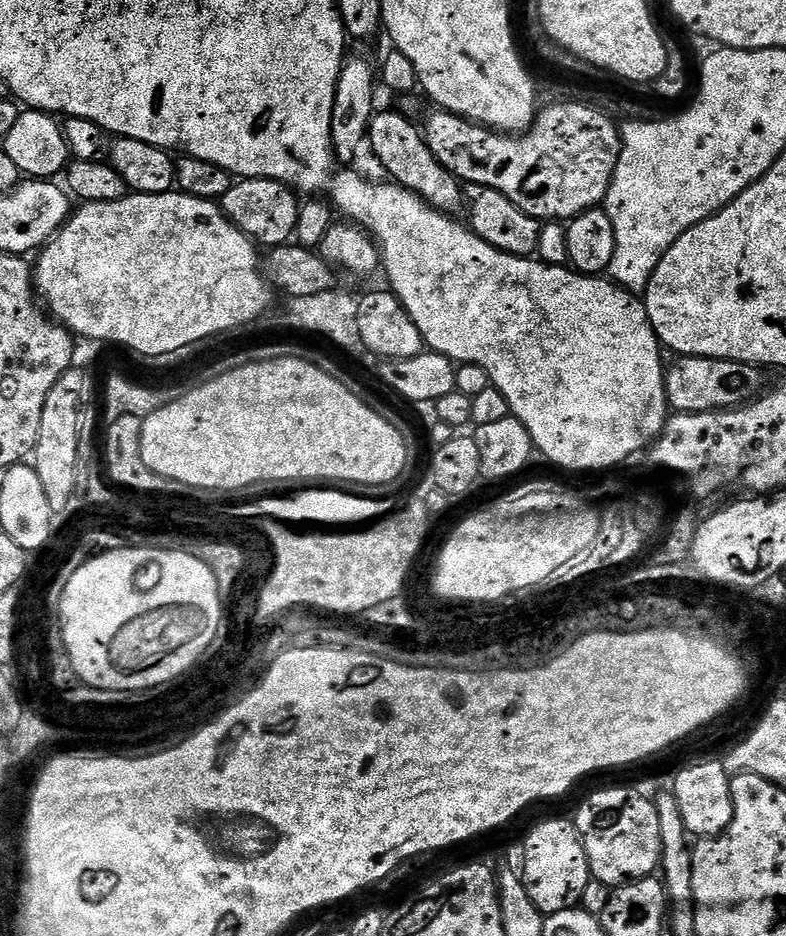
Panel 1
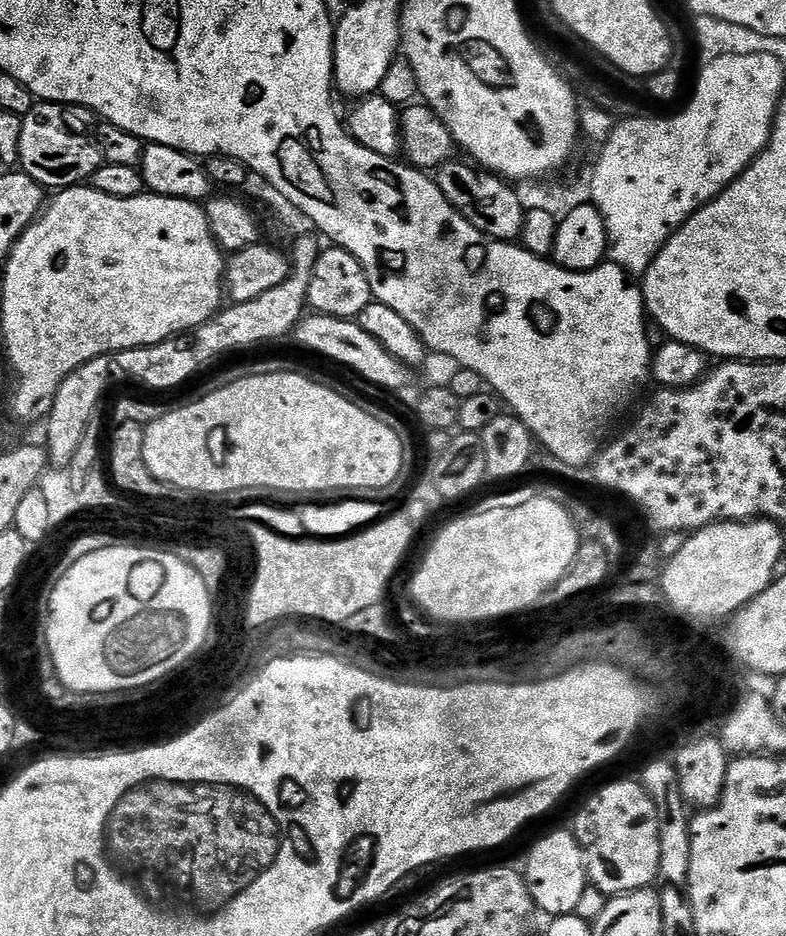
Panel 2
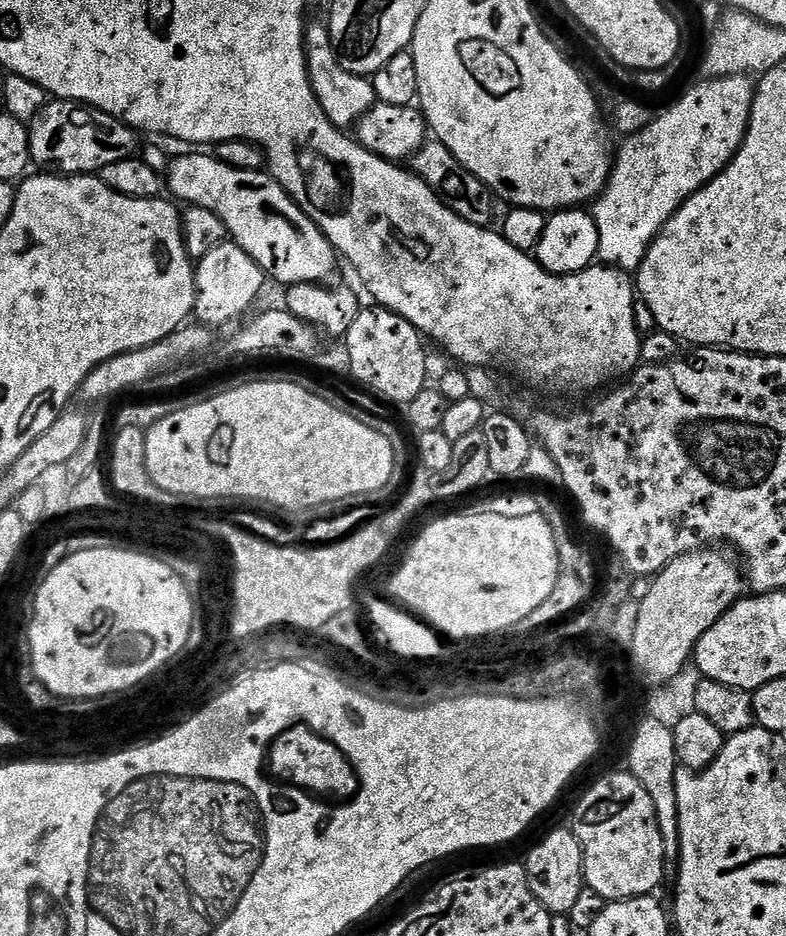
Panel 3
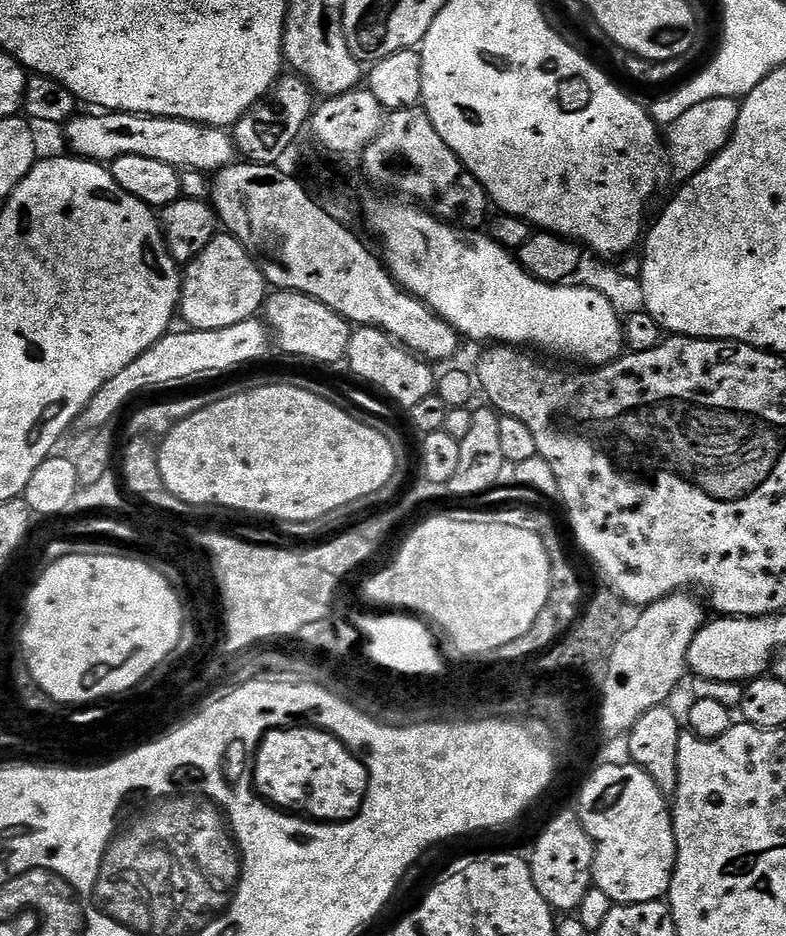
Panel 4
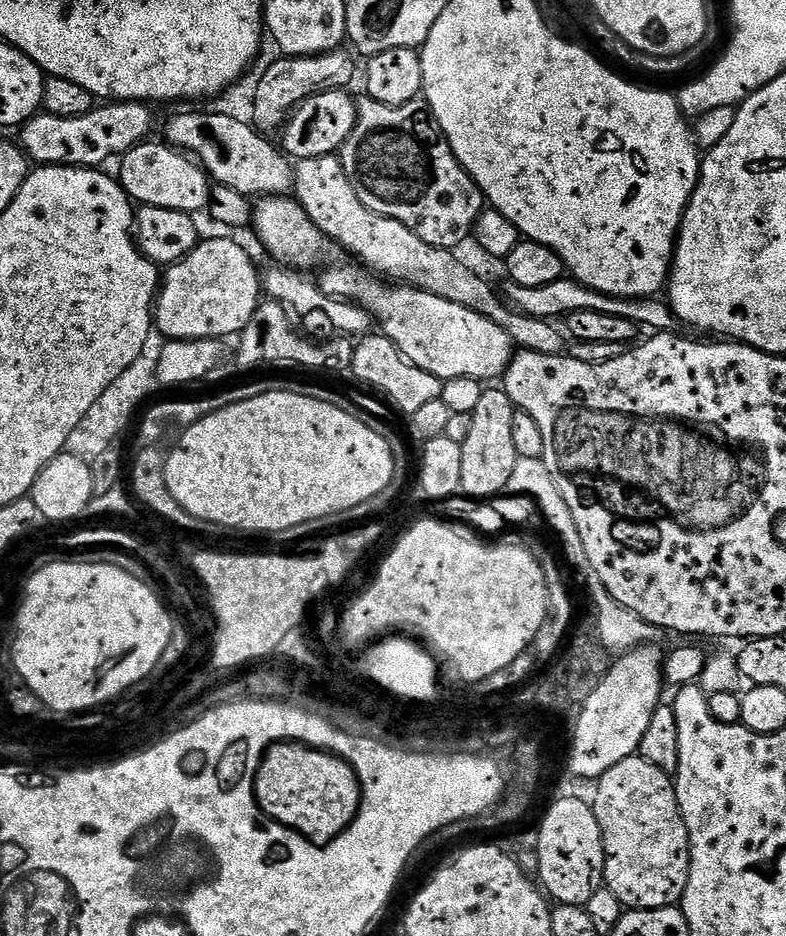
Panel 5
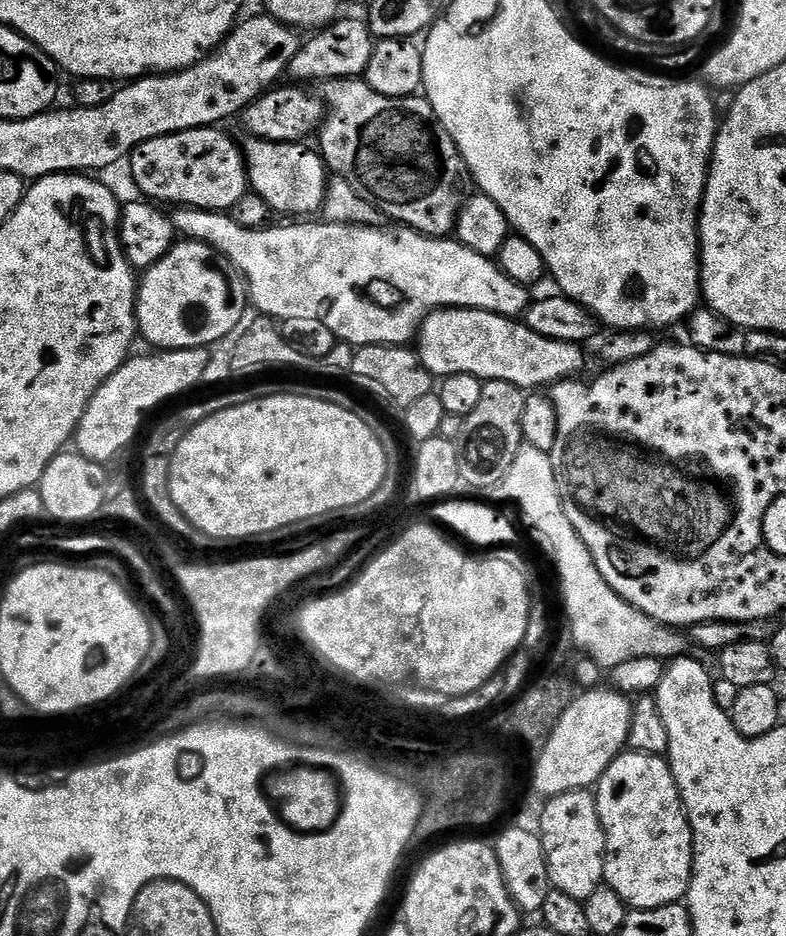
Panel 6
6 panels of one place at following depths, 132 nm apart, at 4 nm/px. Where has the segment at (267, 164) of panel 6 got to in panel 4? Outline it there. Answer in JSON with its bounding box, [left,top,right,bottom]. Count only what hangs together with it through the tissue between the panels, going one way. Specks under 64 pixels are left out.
[62,112,238,174]

